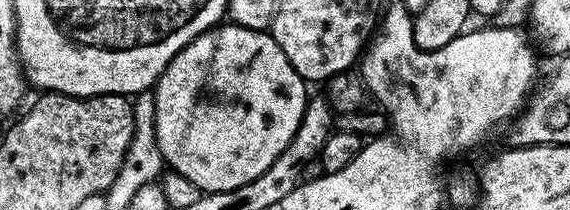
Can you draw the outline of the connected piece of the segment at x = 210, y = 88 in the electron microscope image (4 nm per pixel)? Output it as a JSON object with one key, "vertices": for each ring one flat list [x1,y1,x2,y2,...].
{"vertices":[[232,22,210,28,171,58,152,89,153,129,161,156,172,171,191,178,202,193,235,190,259,178,295,138,305,113,305,88,306,81,287,62,287,54,268,31,247,30]]}

